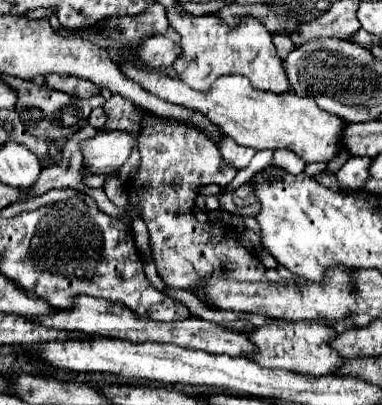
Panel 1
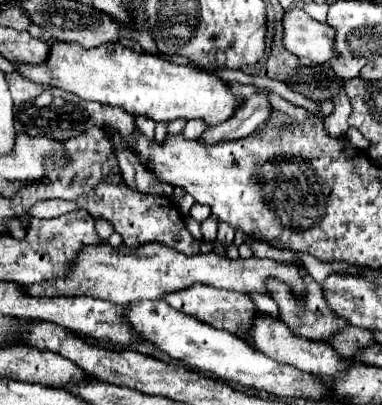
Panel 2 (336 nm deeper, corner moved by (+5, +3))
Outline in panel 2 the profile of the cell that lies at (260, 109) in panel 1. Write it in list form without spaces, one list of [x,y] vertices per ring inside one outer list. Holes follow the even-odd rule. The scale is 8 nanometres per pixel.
[[[54,42],[50,44],[50,52],[44,62],[16,64],[14,68],[22,78],[30,82],[72,92],[82,100],[120,106],[128,114],[142,114],[152,118],[154,122],[170,122],[176,118],[204,118],[210,126],[216,126],[228,120],[242,104],[242,98],[234,96],[228,90],[226,82],[216,78],[214,74],[172,64],[148,52],[134,52],[118,42],[102,44],[96,48],[82,48],[76,42]]]

